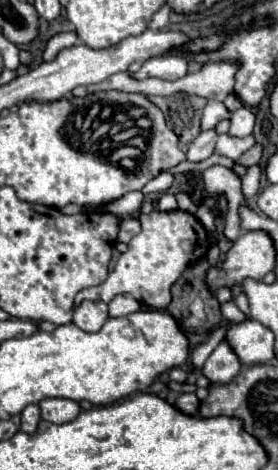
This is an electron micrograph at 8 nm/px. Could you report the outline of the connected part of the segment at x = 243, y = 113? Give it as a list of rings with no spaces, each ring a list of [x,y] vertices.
[[[240,106],[234,114],[232,114],[232,126],[230,126],[230,136],[250,136],[254,132],[254,124],[256,124],[256,116],[248,106]]]

